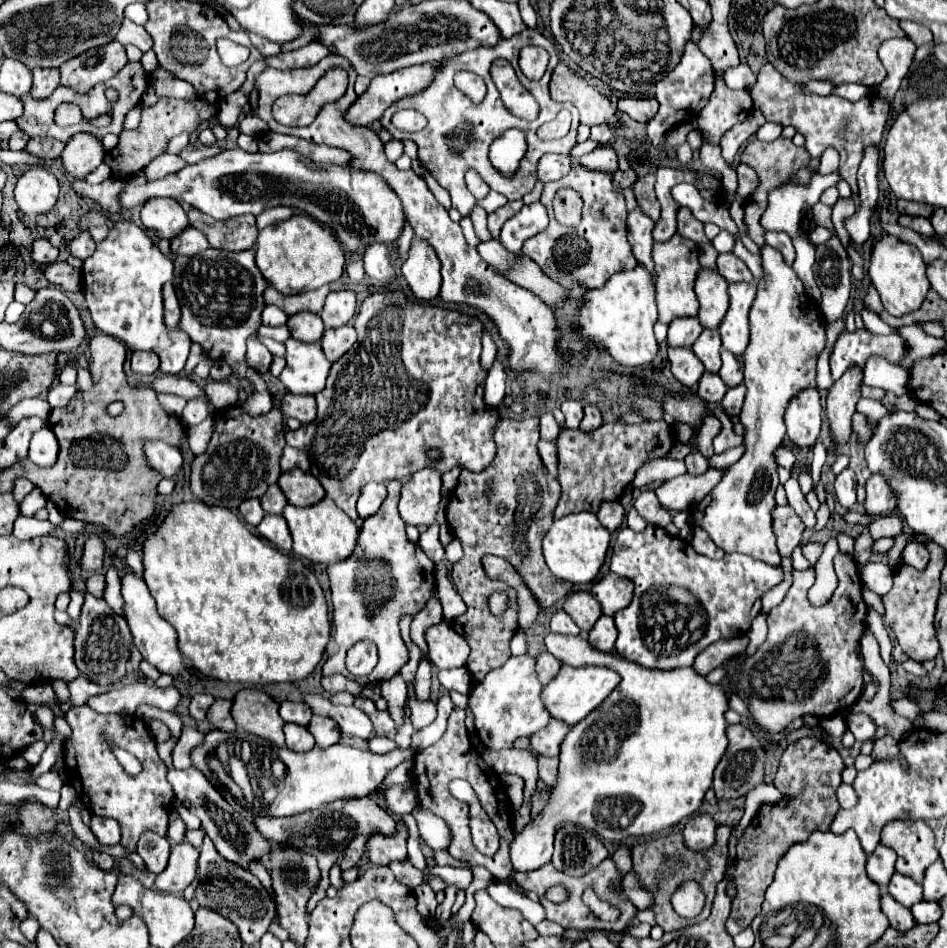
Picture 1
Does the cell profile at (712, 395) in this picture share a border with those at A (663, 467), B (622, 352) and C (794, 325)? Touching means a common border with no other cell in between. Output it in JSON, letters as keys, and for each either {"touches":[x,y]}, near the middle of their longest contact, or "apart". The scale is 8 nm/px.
{"A":"apart","B":"apart","C":"apart"}

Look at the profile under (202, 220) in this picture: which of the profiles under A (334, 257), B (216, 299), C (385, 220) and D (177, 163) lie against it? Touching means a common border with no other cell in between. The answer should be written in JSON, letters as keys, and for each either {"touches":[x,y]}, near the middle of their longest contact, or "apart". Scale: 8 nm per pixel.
{"A":{"touches":[256,239]},"B":{"touches":[231,251]},"C":{"touches":[224,220]},"D":"apart"}

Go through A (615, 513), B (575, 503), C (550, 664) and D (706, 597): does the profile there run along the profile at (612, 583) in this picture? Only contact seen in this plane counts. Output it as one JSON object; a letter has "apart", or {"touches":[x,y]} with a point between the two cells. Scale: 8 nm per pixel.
{"A":"apart","B":"apart","C":"apart","D":{"touches":[633,590]}}

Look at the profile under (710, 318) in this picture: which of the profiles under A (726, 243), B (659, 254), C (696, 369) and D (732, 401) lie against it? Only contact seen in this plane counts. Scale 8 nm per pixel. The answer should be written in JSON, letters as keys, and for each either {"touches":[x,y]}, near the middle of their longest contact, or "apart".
{"A":"apart","B":{"touches":[696,293]},"C":"apart","D":"apart"}

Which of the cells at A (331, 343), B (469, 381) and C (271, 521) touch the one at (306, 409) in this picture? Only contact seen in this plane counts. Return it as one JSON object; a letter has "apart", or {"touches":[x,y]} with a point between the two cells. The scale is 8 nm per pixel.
{"A":"apart","B":{"touches":[315,414]},"C":"apart"}

